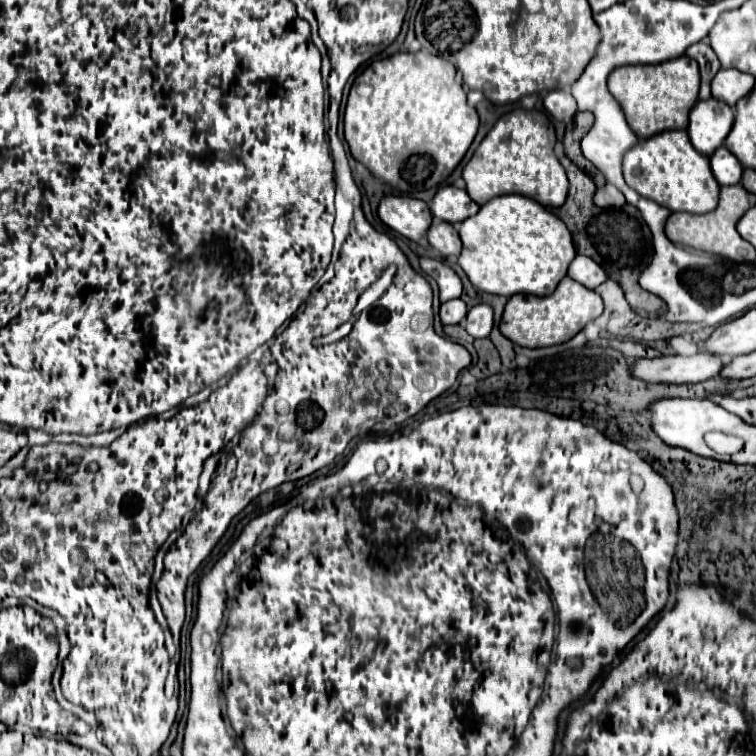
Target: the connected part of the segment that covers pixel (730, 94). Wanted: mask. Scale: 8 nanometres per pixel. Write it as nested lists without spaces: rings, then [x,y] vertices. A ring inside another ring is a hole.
[[[721,69],[711,83],[711,93],[715,99],[727,103],[729,107],[735,107],[739,99],[751,93],[753,83],[755,77],[749,73],[741,73],[737,69]]]

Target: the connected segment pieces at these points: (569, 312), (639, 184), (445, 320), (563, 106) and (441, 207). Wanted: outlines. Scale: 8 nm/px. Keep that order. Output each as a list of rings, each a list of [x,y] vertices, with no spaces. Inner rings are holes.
[[[565,277],[557,289],[547,297],[535,297],[517,293],[511,297],[505,305],[505,313],[501,319],[501,333],[511,339],[515,345],[521,347],[551,347],[569,341],[575,337],[589,321],[595,321],[603,313],[603,301],[599,295],[581,283],[573,281],[571,277]]]
[[[663,131],[641,139],[623,157],[623,177],[639,195],[667,207],[669,211],[709,213],[717,207],[721,185],[711,175],[707,157],[695,151],[687,131]]]
[[[451,299],[451,301],[443,303],[441,311],[439,311],[443,325],[457,325],[465,319],[465,315],[467,315],[467,305],[461,299]]]
[[[555,89],[549,91],[543,99],[545,109],[557,119],[557,121],[569,121],[573,119],[573,115],[577,113],[577,103],[573,99],[573,95],[567,89]]]
[[[443,185],[437,191],[433,199],[433,207],[431,207],[431,213],[437,219],[453,223],[453,225],[465,221],[467,217],[475,215],[477,211],[479,211],[479,205],[467,195],[467,191],[457,189],[453,185]]]

